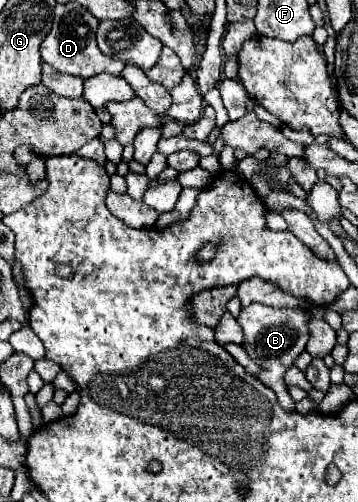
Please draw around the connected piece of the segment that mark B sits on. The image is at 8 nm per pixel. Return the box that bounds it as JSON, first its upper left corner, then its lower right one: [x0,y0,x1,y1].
[238,304,310,410]

